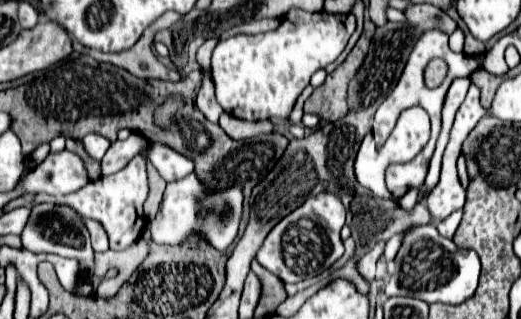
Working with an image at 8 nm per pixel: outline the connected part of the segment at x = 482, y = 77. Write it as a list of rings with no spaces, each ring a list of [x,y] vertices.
[[[479,68],[470,75],[470,79],[472,79],[472,83],[476,83],[480,87],[481,105],[486,107],[486,109],[490,109],[492,99],[496,95],[496,89],[504,81],[504,77],[494,77],[494,75],[488,73],[485,69]]]

